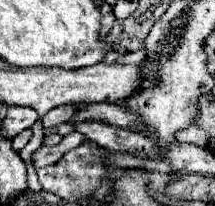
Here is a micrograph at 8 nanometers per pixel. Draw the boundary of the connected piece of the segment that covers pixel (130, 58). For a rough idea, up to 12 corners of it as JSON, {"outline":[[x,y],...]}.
{"outline":[[144,49],[124,53],[116,59],[118,65],[140,65]]}

